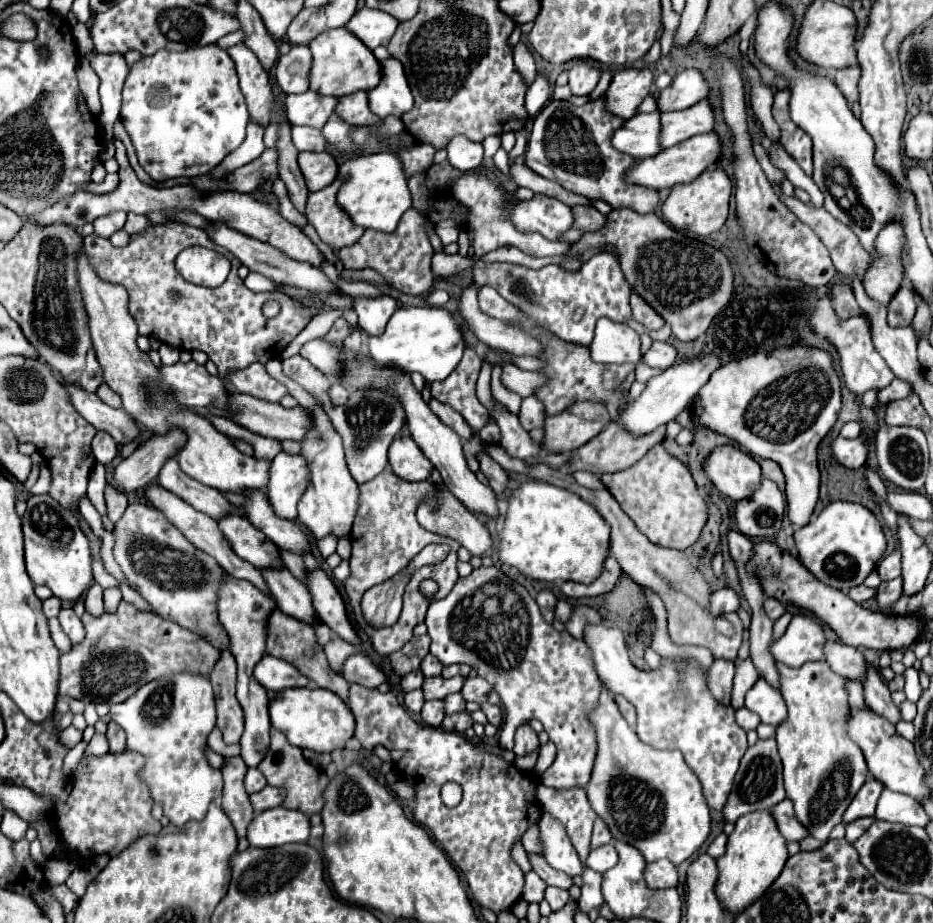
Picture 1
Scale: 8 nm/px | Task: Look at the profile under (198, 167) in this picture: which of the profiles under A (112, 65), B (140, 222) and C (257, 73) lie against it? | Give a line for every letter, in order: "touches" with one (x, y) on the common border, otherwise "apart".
A: touches (121, 92)
B: apart
C: touches (238, 83)

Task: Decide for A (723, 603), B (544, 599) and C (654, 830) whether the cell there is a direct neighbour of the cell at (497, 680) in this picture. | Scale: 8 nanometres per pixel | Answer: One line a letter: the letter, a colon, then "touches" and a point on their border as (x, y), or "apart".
A: apart
B: touches (540, 613)
C: touches (595, 736)

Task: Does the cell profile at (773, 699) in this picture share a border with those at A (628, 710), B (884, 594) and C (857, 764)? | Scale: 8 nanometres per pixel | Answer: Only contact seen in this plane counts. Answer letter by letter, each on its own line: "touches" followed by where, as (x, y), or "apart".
A: apart
B: apart
C: touches (786, 708)

